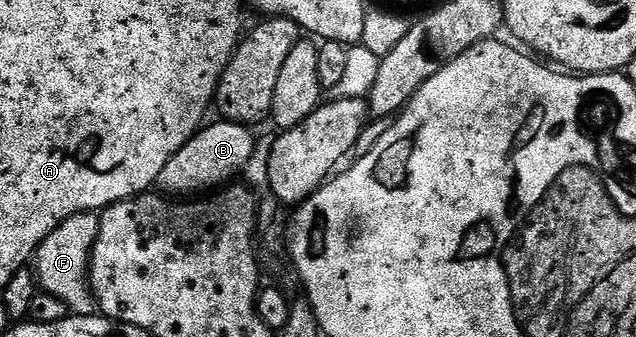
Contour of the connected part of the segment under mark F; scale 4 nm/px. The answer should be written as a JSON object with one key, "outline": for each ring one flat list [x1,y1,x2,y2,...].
{"outline":[[75,213,66,219,40,244,34,254,34,272,39,288,45,294,56,296,76,315,92,315,98,306,90,288,92,248,100,231,100,219,96,213]]}

